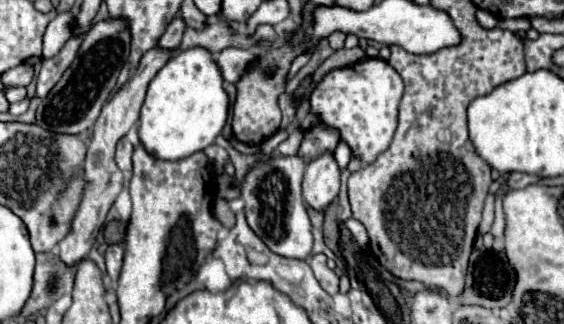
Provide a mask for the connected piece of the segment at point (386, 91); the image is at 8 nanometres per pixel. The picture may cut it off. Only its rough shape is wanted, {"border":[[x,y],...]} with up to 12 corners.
{"border":[[368,58],[332,70],[312,112],[370,164],[398,126],[396,70]]}

